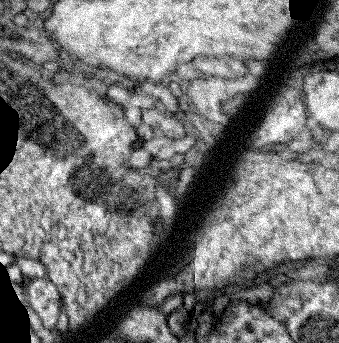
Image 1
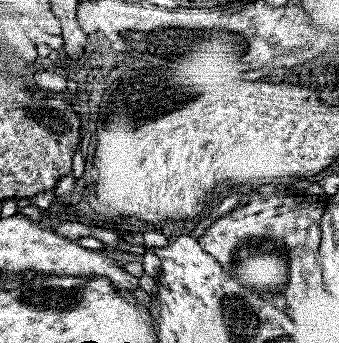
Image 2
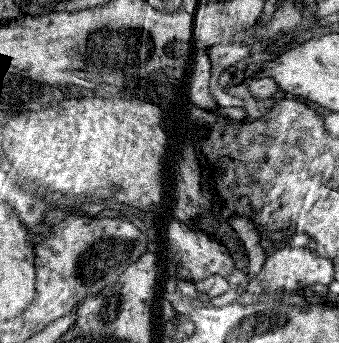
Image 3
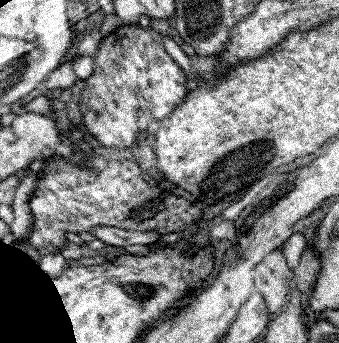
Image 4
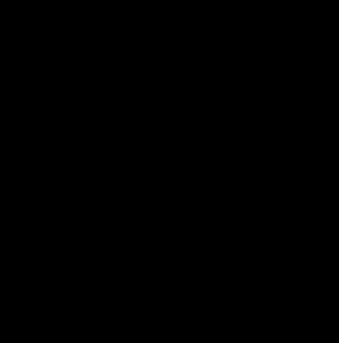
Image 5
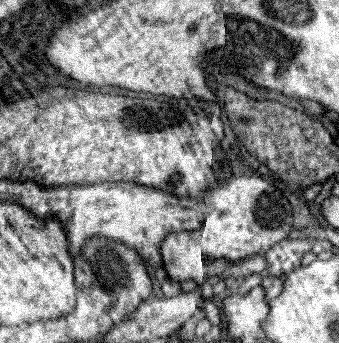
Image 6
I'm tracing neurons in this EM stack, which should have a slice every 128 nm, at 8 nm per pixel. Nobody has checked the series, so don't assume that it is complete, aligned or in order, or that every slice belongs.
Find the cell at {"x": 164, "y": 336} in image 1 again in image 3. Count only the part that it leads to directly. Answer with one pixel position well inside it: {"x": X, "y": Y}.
{"x": 290, "y": 270}

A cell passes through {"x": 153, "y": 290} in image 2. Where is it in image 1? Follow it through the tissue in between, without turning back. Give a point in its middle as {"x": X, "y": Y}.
{"x": 178, "y": 321}

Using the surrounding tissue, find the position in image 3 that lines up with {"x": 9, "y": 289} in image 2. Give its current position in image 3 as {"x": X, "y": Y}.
{"x": 273, "y": 319}

